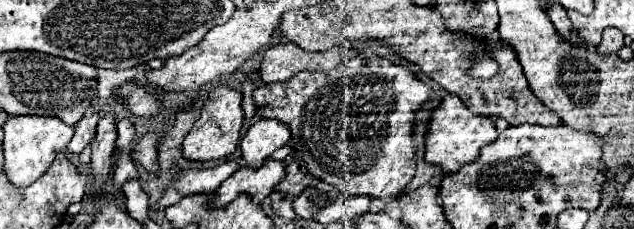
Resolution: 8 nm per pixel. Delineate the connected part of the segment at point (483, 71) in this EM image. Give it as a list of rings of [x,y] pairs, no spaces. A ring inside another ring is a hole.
[[[484,57],[482,61],[478,61],[478,63],[468,71],[468,75],[474,77],[474,79],[490,79],[490,77],[494,77],[496,73],[498,73],[498,65],[496,65],[492,59],[488,59],[488,57]]]

